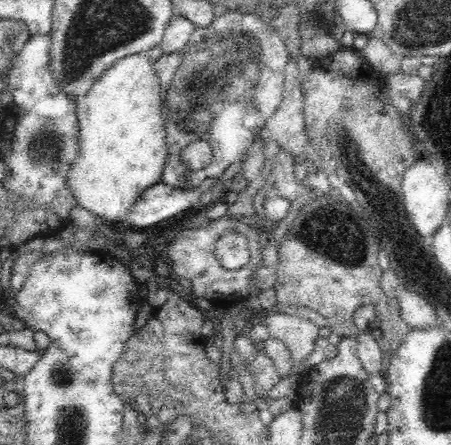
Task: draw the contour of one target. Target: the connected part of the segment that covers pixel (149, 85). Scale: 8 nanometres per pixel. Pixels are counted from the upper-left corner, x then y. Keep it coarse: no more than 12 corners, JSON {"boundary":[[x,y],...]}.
{"boundary":[[146,53],[77,102],[66,185],[104,222],[127,219],[168,157]]}

